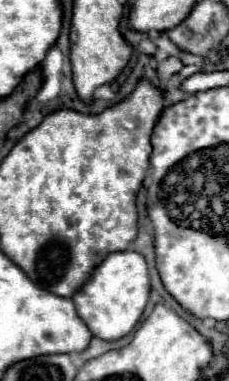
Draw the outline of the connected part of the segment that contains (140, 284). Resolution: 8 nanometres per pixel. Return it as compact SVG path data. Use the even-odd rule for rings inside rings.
M124 250L108 254L96 266L92 278L72 296L78 316L86 322L90 332L102 340L120 340L128 336L138 324L150 296L150 276L142 254Z

